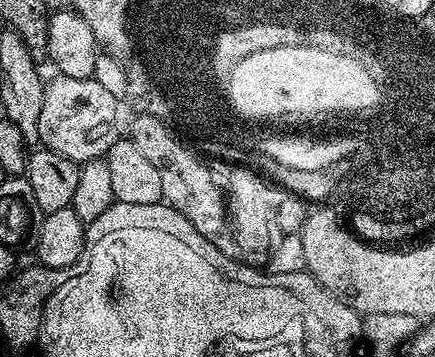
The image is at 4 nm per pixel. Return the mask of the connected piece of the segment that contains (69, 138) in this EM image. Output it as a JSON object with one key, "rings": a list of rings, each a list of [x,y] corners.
{"rings":[[[56,75],[55,81],[48,83],[43,90],[41,102],[41,122],[39,123],[38,143],[48,152],[56,152],[65,158],[76,162],[98,160],[106,157],[107,152],[116,140],[120,139],[119,132],[119,104],[116,94],[105,90],[104,86],[94,78],[69,78]]]}

